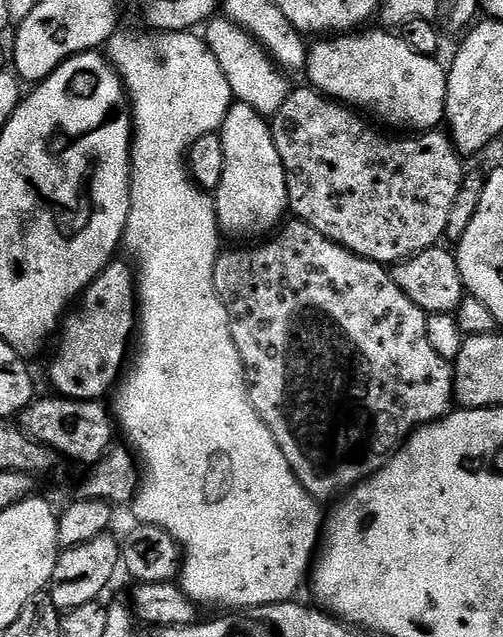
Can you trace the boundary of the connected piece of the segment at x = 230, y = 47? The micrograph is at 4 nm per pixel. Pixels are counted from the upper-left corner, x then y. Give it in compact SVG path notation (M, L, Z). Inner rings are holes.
M215 19L206 26L207 29L207 45L199 37L194 37L196 34L191 31L184 31L181 33L165 33L162 31L156 32L155 37L134 37L131 33L123 33L124 31L116 32L115 36L107 42L105 46L106 56L109 58L112 65L115 66L116 73L123 78L125 82L125 92L129 98L129 109L133 114L133 140L131 143L131 206L129 207L129 219L127 220L127 226L123 232L123 245L125 249L131 252L130 260L133 262L134 268L137 270L137 345L139 341L139 354L135 357L135 366L130 369L126 374L125 380L122 382L121 388L118 390L119 393L119 413L117 409L117 421L123 429L127 432L127 437L130 448L137 454L138 460L141 462L141 480L137 488L137 492L133 498L133 506L135 505L135 521L145 525L156 525L161 527L169 535L173 535L173 539L179 544L180 549L183 551L183 564L181 566L181 584L185 595L189 595L189 599L193 599L196 605L200 607L206 607L206 605L220 605L220 610L223 611L242 611L245 609L252 609L258 605L272 605L278 601L289 601L296 596L295 592L299 589L299 584L304 581L308 576L309 570L313 565L313 558L316 556L317 550L321 545L321 534L325 529L325 513L322 513L320 502L316 501L314 497L309 495L309 491L305 491L305 487L297 479L297 475L293 475L293 471L289 467L289 463L285 459L285 455L281 455L281 447L277 447L277 439L273 439L273 431L269 431L269 427L265 427L265 423L257 415L257 411L253 407L253 403L249 399L247 394L247 375L243 372L243 364L241 363L241 355L237 351L237 347L233 343L231 338L231 332L229 331L229 315L227 309L221 303L221 299L217 295L215 290L215 284L213 283L213 271L215 270L215 260L219 257L221 252L221 246L219 246L219 237L221 238L221 230L219 228L219 220L215 217L215 203L214 200L204 190L200 189L194 181L191 180L191 175L187 167L187 151L193 147L193 143L197 143L197 139L201 139L205 135L222 130L223 120L229 110L231 110L233 104L233 98L231 93L235 96L234 100L240 105L248 105L253 107L254 110L266 117L274 116L277 111L280 110L281 103L285 103L289 92L289 84L282 77L284 74L280 71L280 68L272 61L270 54L246 29L239 28L238 25L231 24L228 20Z

